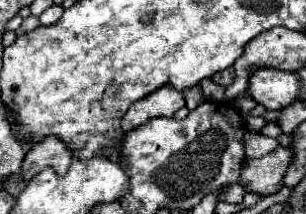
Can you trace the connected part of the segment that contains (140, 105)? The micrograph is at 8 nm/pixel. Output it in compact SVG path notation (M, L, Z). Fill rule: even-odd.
M168 85L150 93L142 101L130 105L126 115L122 117L122 131L132 131L148 119L156 117L172 117L178 109L184 107L184 97L180 91L170 89Z

